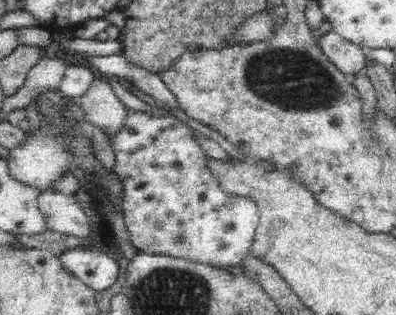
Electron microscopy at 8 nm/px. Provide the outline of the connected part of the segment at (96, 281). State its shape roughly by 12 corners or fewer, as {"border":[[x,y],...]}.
{"border":[[92,246],[66,249],[60,268],[95,292],[118,264]]}

